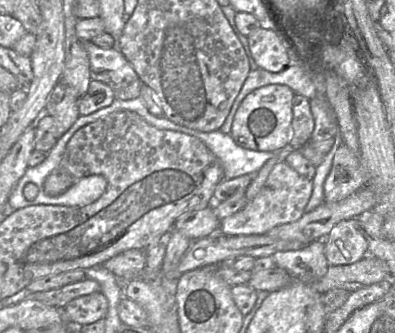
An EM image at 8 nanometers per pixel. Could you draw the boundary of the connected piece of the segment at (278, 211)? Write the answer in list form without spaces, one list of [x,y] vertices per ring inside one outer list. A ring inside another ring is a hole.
[[[286,161],[278,162],[259,193],[235,214],[221,220],[219,231],[225,235],[266,234],[279,225],[299,220],[310,200],[313,182],[300,175]]]

